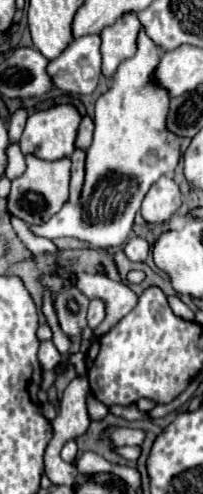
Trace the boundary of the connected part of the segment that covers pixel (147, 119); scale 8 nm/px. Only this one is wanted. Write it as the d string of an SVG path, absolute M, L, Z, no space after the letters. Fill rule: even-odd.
M141 29L137 53L119 65L111 89L101 95L95 105L95 133L93 143L87 149L85 185L81 193L85 203L67 201L63 209L45 225L31 227L35 235L47 239L75 237L101 249L121 247L127 241L149 187L161 175L173 173L181 159L179 137L173 137L173 133L165 129L169 95L157 93L157 89L145 89L145 77L149 77L149 69L157 65L157 57L157 45L153 45Z

